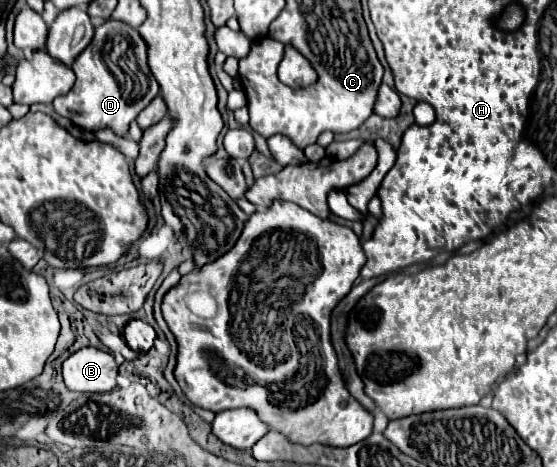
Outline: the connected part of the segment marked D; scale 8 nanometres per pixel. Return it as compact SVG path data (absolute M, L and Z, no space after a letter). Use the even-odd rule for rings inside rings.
M115 20L103 22L93 36L93 44L89 44L77 58L77 64L73 64L77 76L75 86L69 94L53 100L53 110L83 130L95 132L109 128L117 136L127 136L129 124L159 94L159 84L153 80L145 56L135 52L139 48L145 48L145 44L137 30Z

